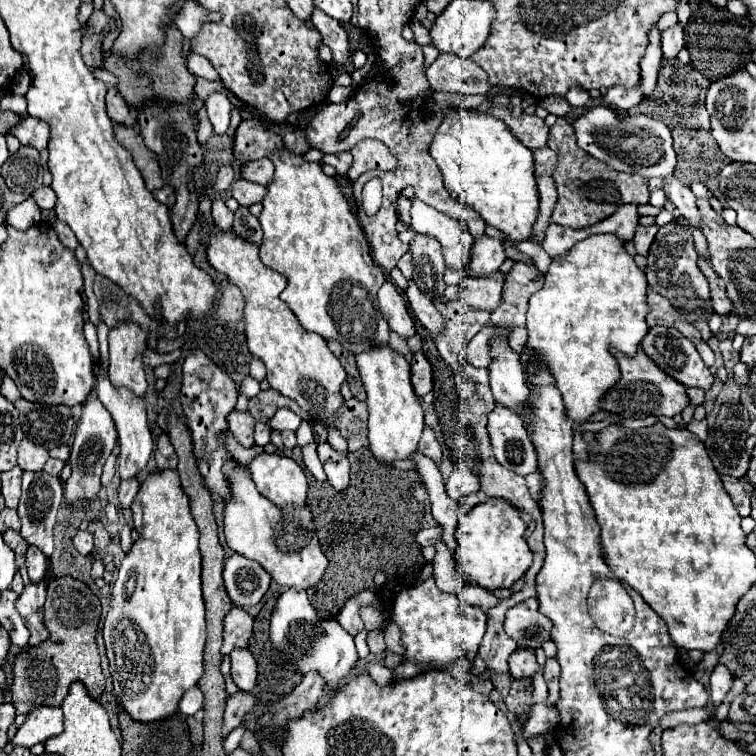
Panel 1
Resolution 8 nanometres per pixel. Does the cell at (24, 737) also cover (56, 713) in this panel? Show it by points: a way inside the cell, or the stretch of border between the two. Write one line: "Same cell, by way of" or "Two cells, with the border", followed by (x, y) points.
Same cell, by way of (47, 727)

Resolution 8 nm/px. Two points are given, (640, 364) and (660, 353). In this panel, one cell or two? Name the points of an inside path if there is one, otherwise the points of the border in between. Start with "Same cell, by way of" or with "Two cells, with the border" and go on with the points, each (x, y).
Two cells, with the border (639, 349), (642, 349), (644, 354), (651, 358), (662, 372), (665, 372), (675, 381), (687, 387)

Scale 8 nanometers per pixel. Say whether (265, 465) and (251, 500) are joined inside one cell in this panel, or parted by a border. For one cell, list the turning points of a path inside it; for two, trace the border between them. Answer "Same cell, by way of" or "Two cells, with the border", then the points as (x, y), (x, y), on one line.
Two cells, with the border (247, 467), (258, 492), (274, 504), (277, 504), (278, 508), (307, 507)

